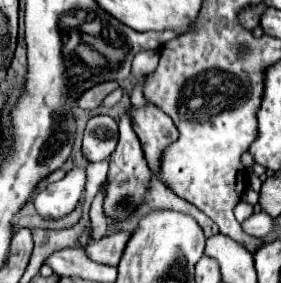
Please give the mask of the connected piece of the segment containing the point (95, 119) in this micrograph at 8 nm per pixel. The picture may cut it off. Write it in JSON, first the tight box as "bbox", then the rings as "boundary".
{"bbox":[82,116,118,162],"boundary":[[[92,116],[84,130],[82,152],[90,162],[106,160],[118,144],[118,124],[110,116]]]}

